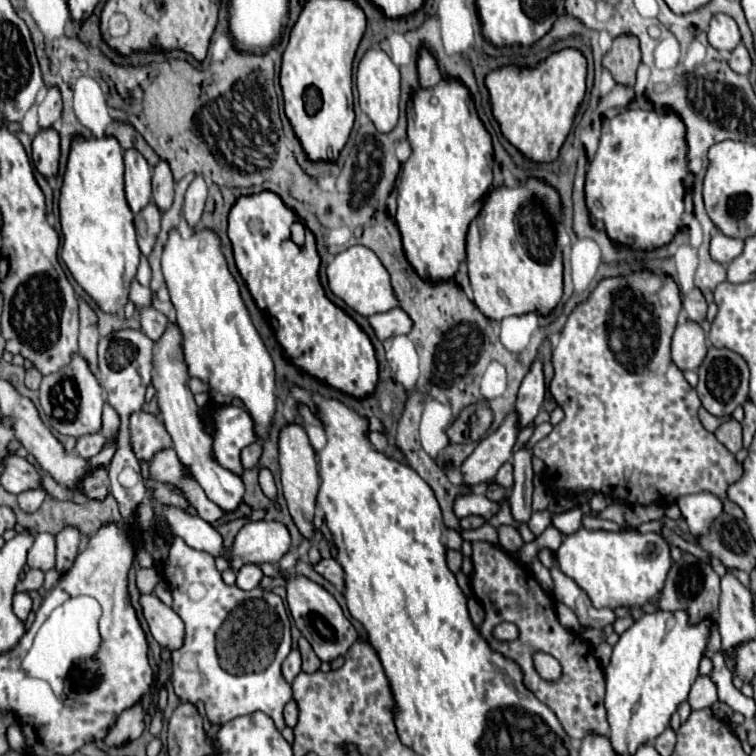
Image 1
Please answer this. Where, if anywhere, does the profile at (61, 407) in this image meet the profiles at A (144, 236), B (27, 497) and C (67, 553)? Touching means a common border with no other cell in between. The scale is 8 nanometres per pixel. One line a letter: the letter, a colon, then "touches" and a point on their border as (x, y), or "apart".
A: apart
B: apart
C: apart

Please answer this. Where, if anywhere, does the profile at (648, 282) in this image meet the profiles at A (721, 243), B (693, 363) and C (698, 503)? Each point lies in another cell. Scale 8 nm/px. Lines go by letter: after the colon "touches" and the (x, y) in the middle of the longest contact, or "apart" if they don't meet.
A: apart
B: touches (670, 349)
C: touches (701, 492)

